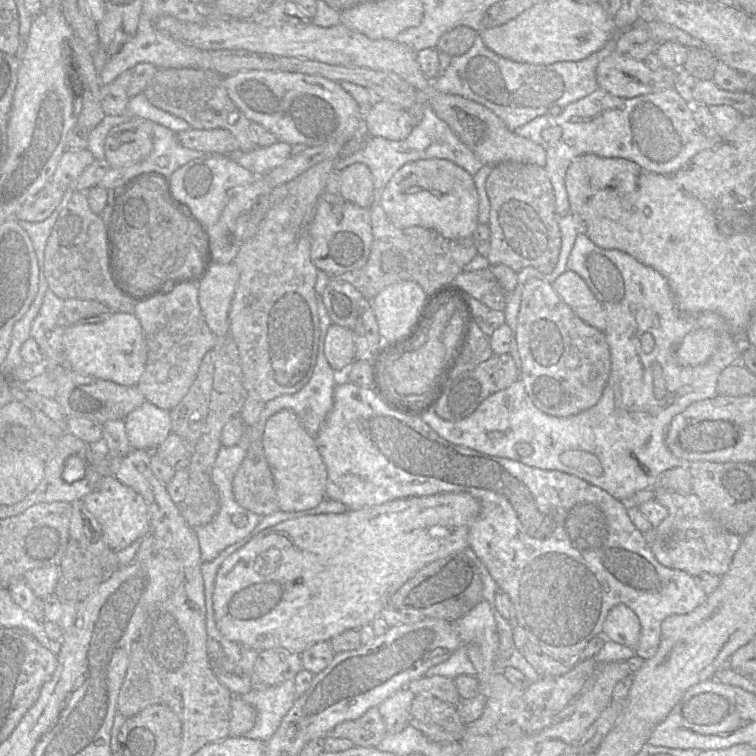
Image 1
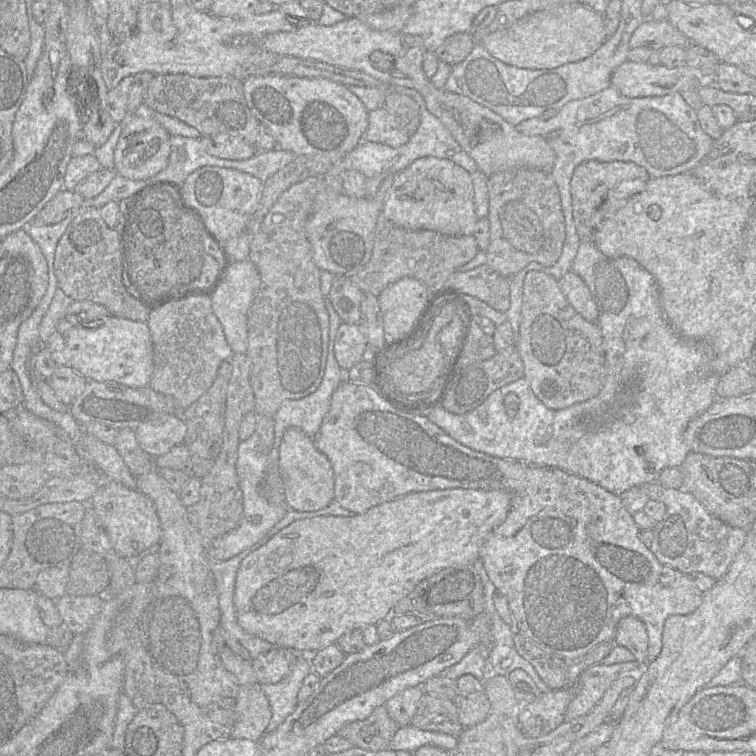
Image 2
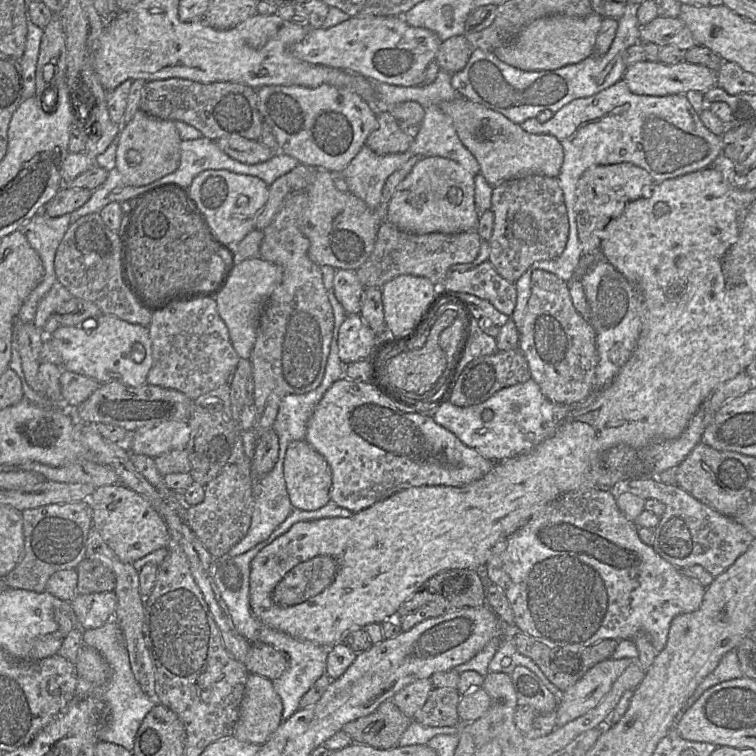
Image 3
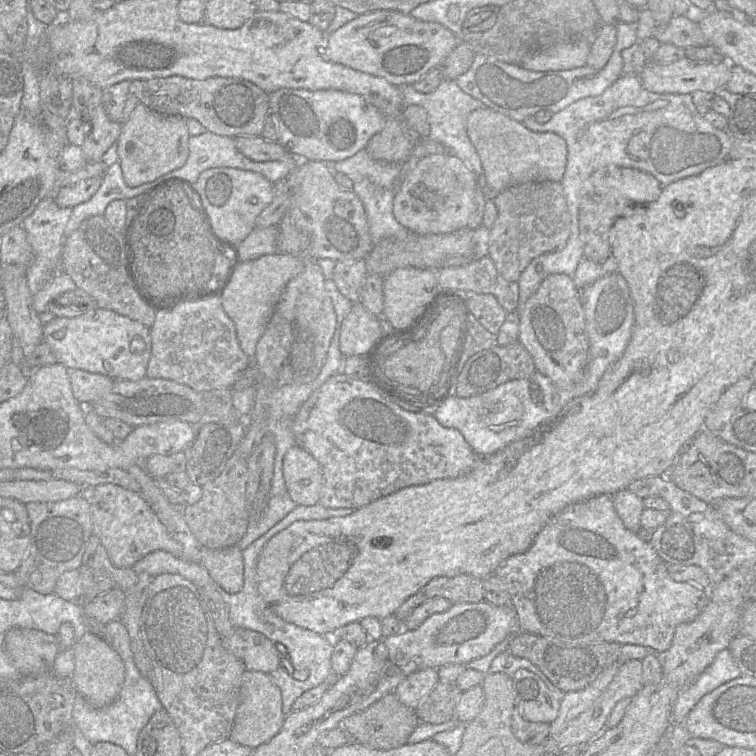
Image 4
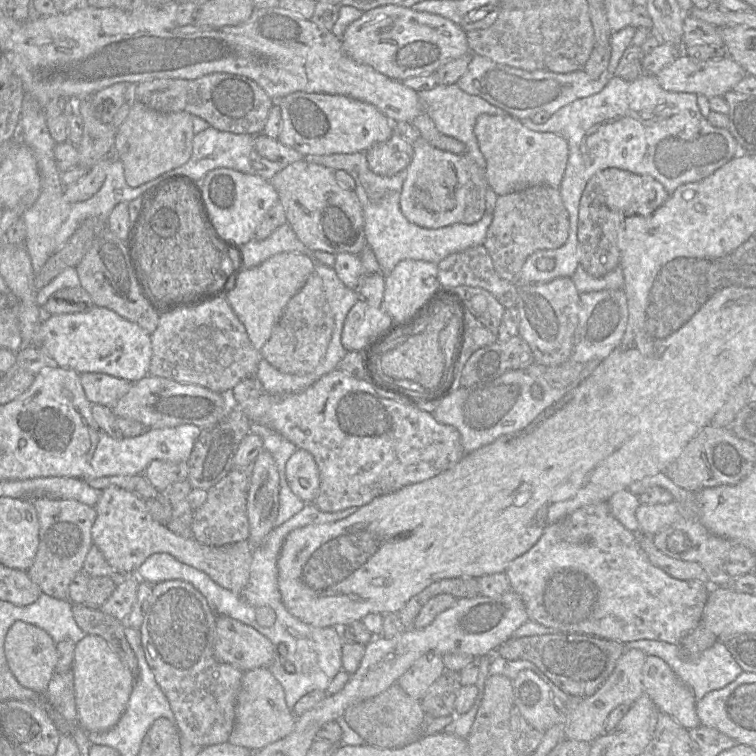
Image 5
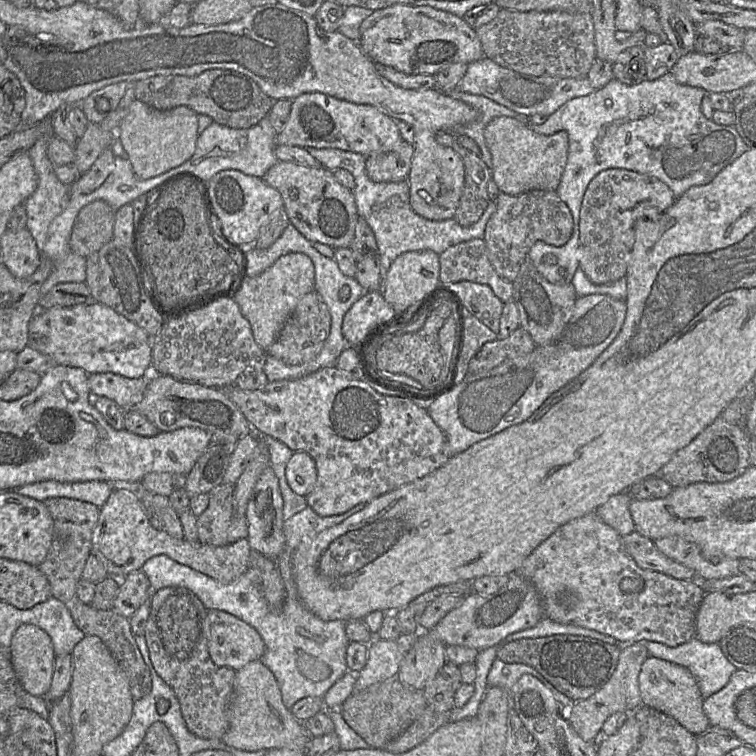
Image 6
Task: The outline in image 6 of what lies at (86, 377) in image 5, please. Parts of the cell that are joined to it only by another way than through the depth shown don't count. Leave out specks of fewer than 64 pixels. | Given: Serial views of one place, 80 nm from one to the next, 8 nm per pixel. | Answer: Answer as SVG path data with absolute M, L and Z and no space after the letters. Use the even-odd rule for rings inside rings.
M114 373L88 376L92 394L111 399L126 410L134 408L142 400L148 381L145 377L130 379Z

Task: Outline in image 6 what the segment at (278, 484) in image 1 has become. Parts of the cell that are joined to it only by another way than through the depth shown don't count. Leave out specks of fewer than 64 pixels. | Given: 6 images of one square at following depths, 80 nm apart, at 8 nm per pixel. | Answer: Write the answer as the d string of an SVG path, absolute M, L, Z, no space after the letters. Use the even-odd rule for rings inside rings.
M294 452L286 469L286 480L291 490L300 496L308 496L317 481L315 461L305 452Z

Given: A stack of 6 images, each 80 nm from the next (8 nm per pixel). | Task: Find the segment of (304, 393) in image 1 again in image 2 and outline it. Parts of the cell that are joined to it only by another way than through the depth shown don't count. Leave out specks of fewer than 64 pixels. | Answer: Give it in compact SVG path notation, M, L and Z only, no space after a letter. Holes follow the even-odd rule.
M325 270L320 271L320 291L325 297L325 307L329 316L329 345L323 379L318 389L307 397L304 397L302 399L288 399L281 404L280 408L272 418L274 422L273 448L279 449L284 432L291 427L298 428L306 435L313 438L319 430L322 421L330 408L330 400L333 392L339 386L339 384L343 382L344 379L346 380L346 373L338 365L333 352L333 340L339 328L339 325L342 323L338 314L335 312L330 300L327 298L333 280L334 275L332 273Z

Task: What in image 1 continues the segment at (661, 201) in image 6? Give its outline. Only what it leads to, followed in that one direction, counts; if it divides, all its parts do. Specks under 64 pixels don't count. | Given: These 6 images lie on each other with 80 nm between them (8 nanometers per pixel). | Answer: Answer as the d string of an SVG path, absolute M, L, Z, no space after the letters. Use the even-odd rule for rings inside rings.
M582 154L575 157L565 173L565 188L573 215L582 224L583 208L596 192L608 187L632 192L635 189L635 181L642 171L638 164L629 159L606 158L595 154Z

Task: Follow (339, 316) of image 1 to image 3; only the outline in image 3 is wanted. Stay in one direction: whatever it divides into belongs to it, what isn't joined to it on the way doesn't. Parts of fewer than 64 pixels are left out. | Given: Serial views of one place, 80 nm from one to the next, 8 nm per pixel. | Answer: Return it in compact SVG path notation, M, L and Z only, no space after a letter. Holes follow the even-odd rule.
M337 269L335 271L333 292L346 314L360 314L363 288L356 270Z

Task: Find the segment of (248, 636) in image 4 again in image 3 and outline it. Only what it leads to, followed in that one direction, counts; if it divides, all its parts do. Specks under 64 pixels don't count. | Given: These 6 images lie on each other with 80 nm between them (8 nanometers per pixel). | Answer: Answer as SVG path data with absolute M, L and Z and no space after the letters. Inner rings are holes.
M255 642L249 646L244 665L249 673L274 680L287 669L288 659L272 646Z

